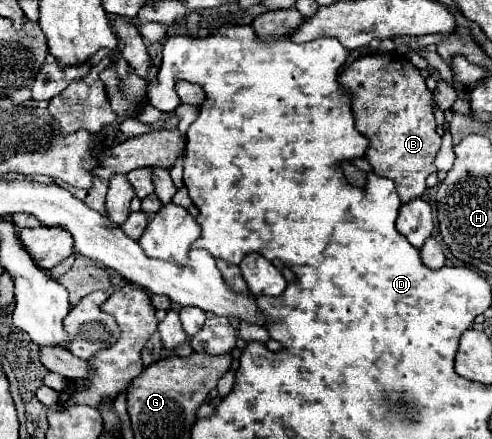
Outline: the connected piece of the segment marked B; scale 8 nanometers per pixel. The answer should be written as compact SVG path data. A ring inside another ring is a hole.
M369 53L351 61L339 75L339 85L351 95L351 111L355 117L355 129L369 139L365 159L371 163L373 171L395 183L401 203L407 203L425 193L425 179L435 173L433 159L441 147L441 137L437 135L437 123L433 115L433 93L425 85L421 71L401 53Z

